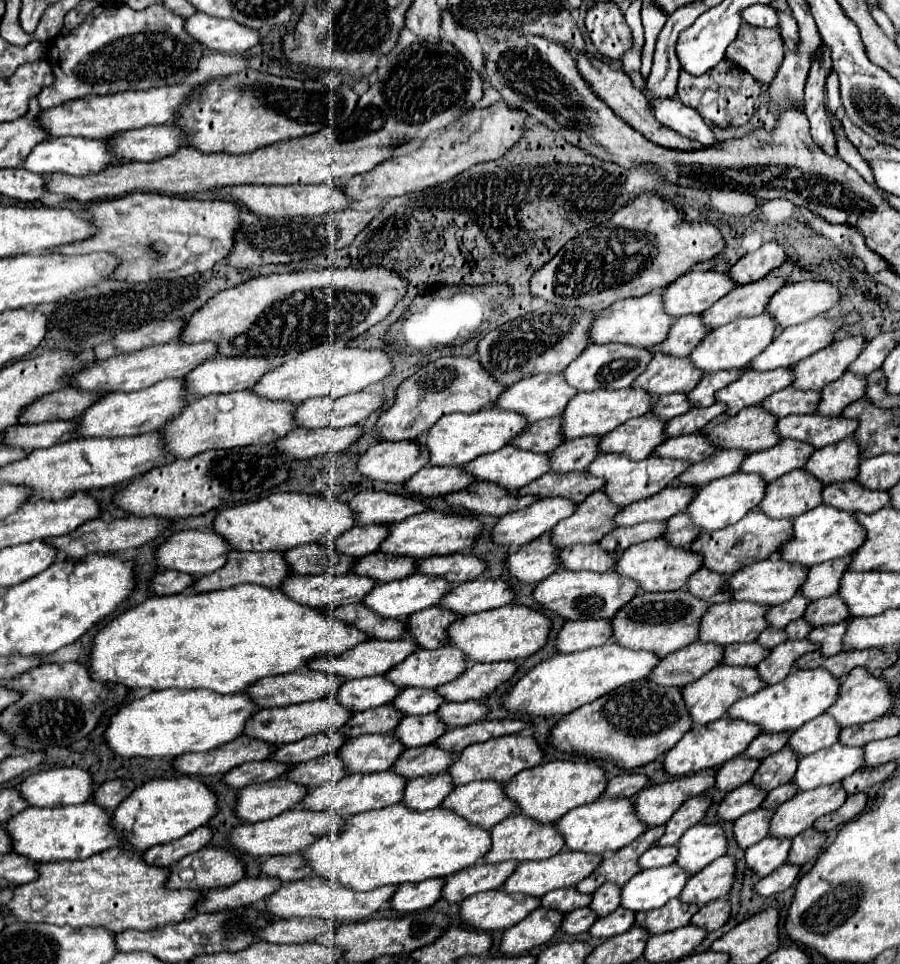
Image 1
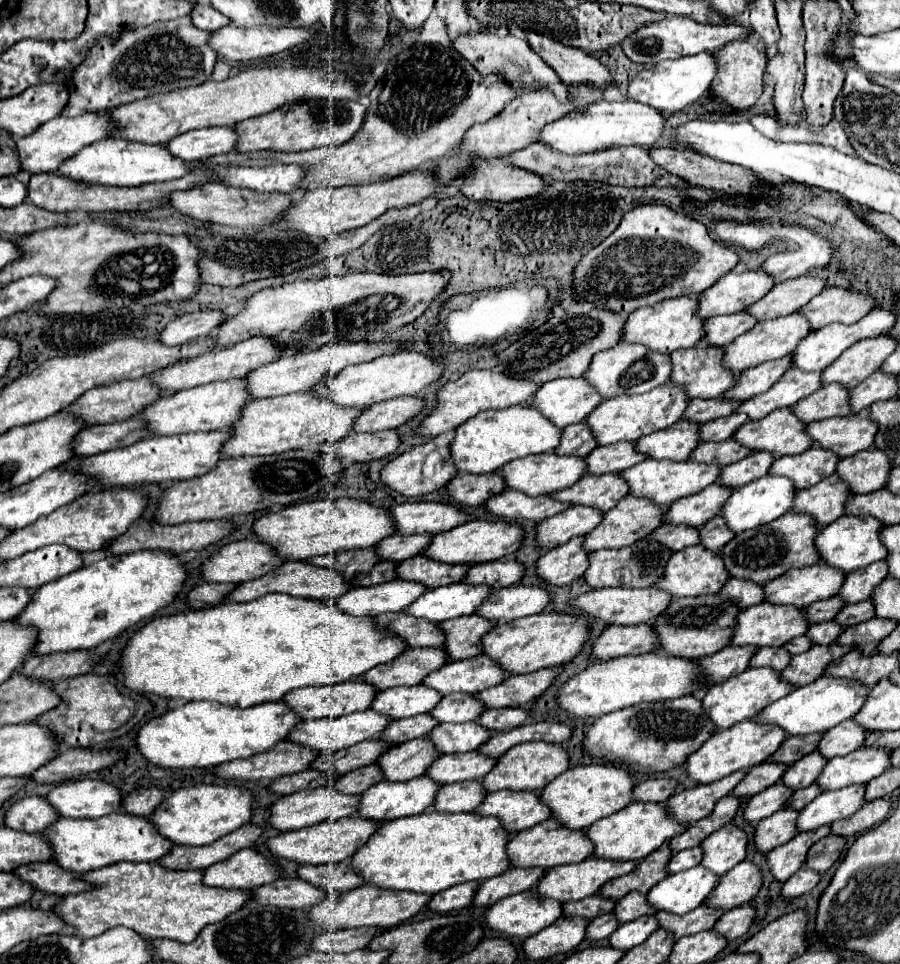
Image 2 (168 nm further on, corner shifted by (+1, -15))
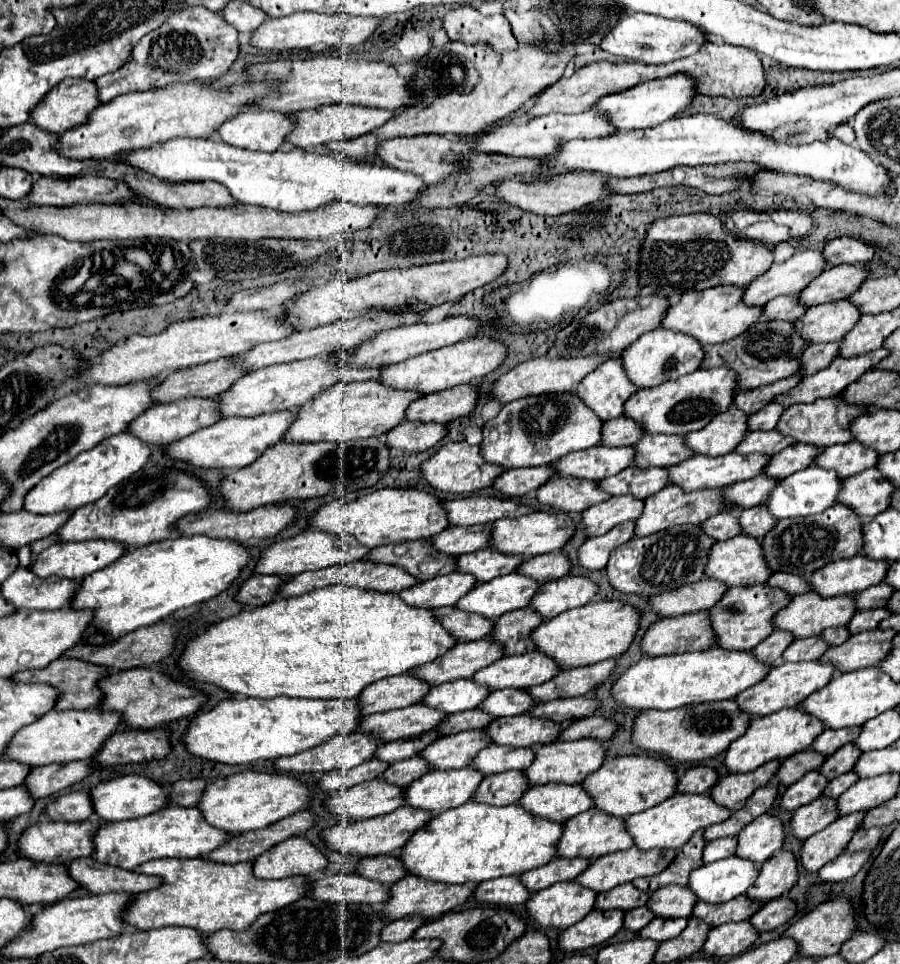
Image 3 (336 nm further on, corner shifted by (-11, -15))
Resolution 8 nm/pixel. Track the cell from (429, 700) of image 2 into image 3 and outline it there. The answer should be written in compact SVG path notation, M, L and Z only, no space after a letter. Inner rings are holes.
M454 680L440 686L432 686L430 692L420 700L422 706L438 708L444 714L454 714L460 710L472 710L490 690L474 684L472 680Z

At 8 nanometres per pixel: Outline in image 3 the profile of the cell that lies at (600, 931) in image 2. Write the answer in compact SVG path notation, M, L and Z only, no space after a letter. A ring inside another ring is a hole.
M644 906L634 908L634 910L628 910L628 912L624 914L624 930L638 932L638 930L644 928L652 918L654 918L652 912L648 912L648 908L644 908Z

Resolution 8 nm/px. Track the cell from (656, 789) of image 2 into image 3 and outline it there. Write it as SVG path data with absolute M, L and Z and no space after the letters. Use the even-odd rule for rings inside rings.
M696 766L696 768L690 768L686 774L682 774L678 778L678 784L676 784L676 792L690 792L690 794L704 794L710 790L710 786L716 782L718 774L708 768L708 766Z

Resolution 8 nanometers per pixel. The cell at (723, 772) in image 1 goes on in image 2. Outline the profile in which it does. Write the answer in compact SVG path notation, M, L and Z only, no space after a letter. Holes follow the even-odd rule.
M764 762L760 766L754 766L748 770L746 778L734 788L734 796L740 798L750 798L756 796L758 792L762 792L764 788L780 782L780 778L784 776L784 772L788 770L786 764L778 764L778 762Z

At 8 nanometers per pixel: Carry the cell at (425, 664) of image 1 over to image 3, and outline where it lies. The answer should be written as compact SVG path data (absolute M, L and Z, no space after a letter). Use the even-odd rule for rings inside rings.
M524 652L518 656L504 656L490 666L478 670L470 680L493 690L504 688L526 689L556 676L560 668L556 662L538 652Z

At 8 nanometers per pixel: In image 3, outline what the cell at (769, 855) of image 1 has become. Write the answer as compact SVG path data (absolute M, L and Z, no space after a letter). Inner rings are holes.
M860 812L840 816L826 830L804 840L802 850L800 850L802 868L806 872L818 872L826 862L830 862L838 854L842 854L846 844L854 836L854 832L860 828L862 818L864 818L864 814L860 814Z

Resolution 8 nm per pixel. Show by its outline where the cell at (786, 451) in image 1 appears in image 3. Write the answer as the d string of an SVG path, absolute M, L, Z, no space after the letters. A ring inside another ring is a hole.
M846 442L824 448L816 458L814 466L820 466L824 470L834 470L838 478L848 478L852 474L858 474L866 468L872 468L878 460L878 452L872 448L864 448L858 442Z

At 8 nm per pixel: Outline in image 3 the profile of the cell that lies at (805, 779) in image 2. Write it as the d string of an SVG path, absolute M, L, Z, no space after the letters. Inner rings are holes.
M844 744L834 754L830 754L828 760L824 760L824 764L820 766L820 774L828 776L828 780L832 780L840 774L846 774L846 772L852 770L852 764L856 762L856 756L860 756L860 750L854 748L852 744Z

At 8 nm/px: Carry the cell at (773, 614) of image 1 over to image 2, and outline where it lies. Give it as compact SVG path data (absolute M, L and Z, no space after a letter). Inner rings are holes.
M832 596L828 600L820 600L816 604L810 604L806 608L806 614L810 618L812 624L816 622L824 622L824 620L834 620L836 612L840 612L840 608L844 608L844 600L840 600L840 596Z

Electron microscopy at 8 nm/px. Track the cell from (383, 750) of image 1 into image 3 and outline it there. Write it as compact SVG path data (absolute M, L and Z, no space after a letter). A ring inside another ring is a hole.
M468 730L434 740L424 752L420 752L420 756L432 766L432 770L452 770L468 766L474 754L486 746L488 740L484 740L484 732Z

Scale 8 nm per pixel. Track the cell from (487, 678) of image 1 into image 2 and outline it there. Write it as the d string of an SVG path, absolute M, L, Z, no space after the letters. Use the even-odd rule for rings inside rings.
M544 668L532 674L522 676L510 676L502 684L486 688L478 692L476 696L488 706L488 708L508 708L508 706L524 706L538 696L542 696L548 686L556 680L556 676L562 672L562 668Z

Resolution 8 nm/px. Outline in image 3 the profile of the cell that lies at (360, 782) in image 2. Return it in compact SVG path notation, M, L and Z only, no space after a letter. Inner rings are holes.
M414 756L414 758L390 764L388 770L382 774L382 780L388 784L396 784L396 786L404 788L412 780L416 780L418 776L422 776L426 772L428 772L428 764L424 764L424 760L420 760L420 756Z

